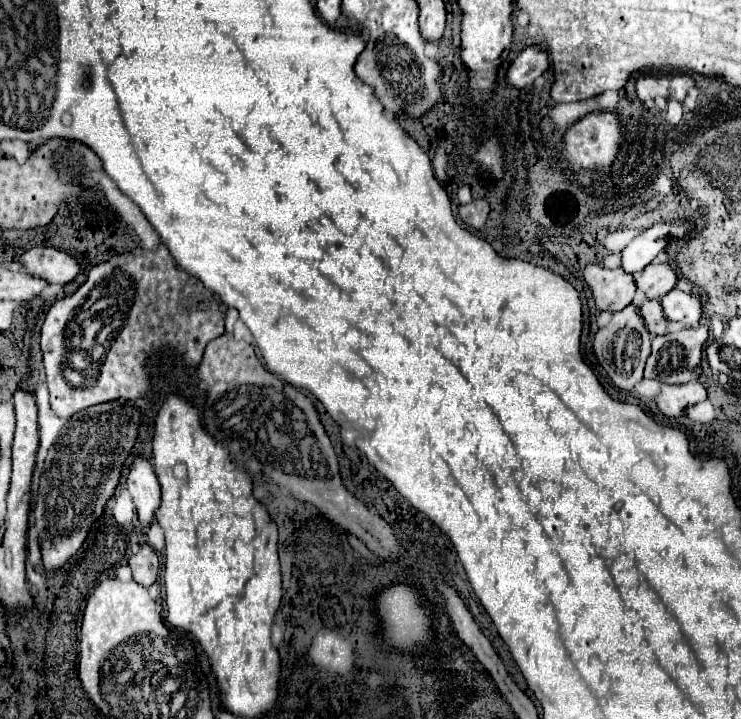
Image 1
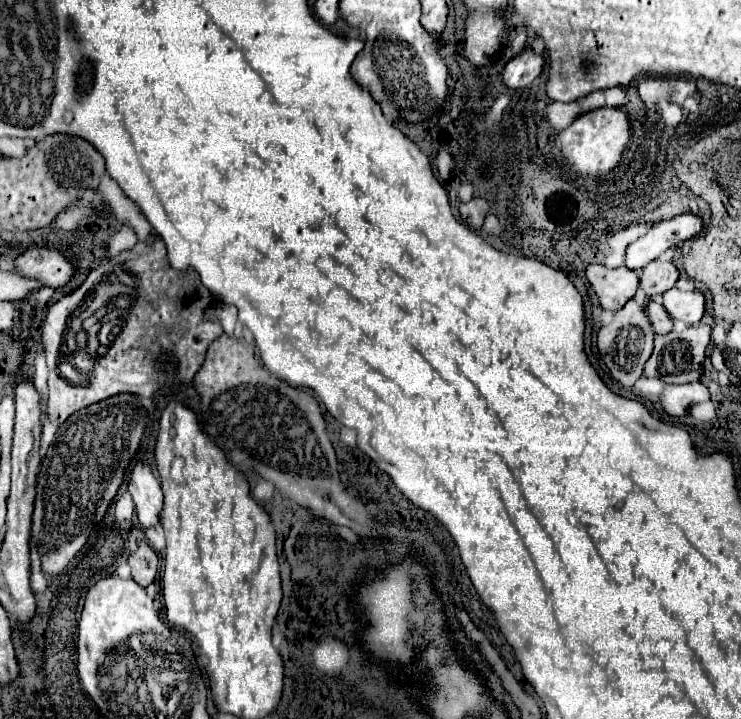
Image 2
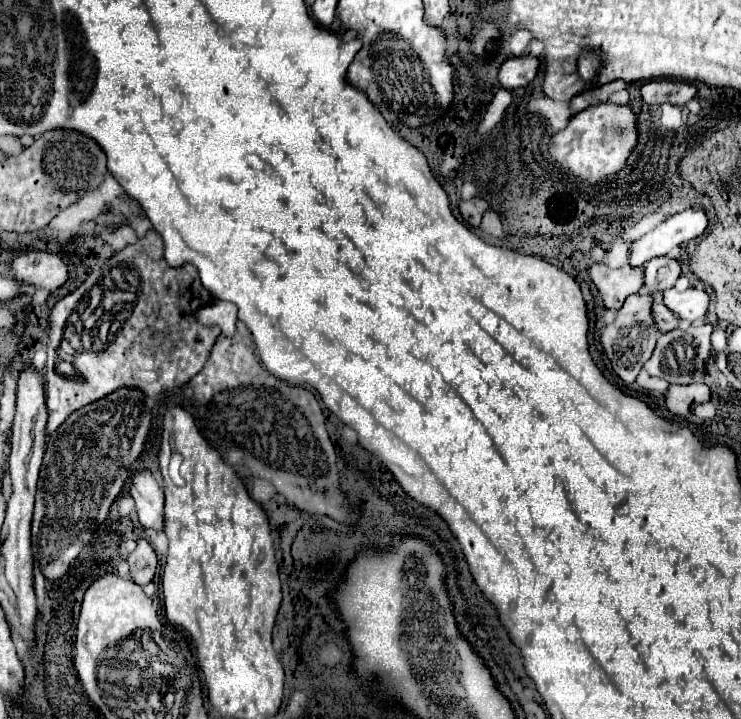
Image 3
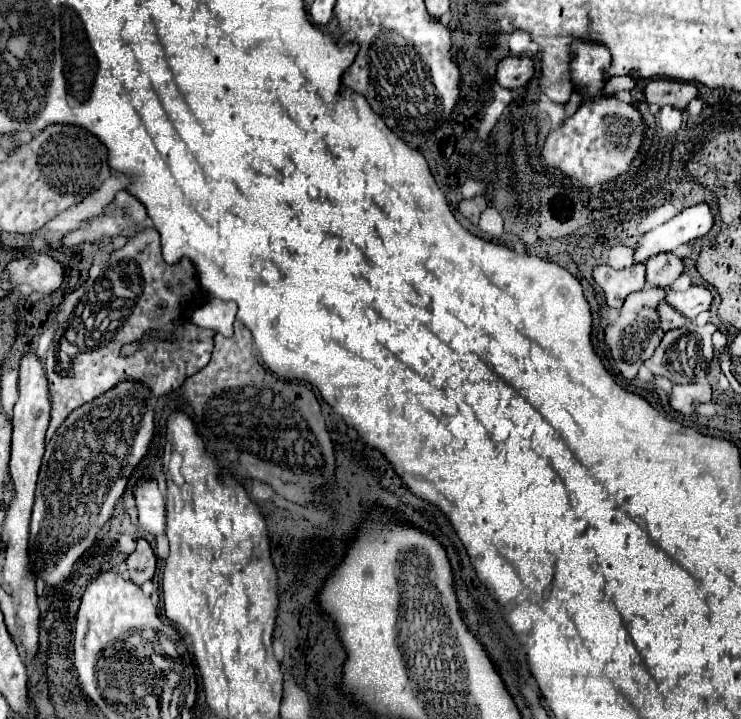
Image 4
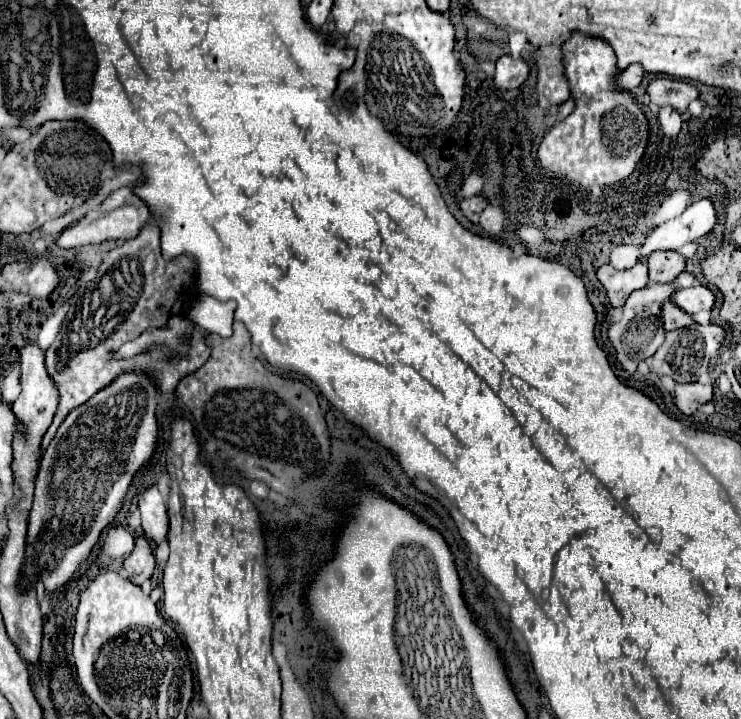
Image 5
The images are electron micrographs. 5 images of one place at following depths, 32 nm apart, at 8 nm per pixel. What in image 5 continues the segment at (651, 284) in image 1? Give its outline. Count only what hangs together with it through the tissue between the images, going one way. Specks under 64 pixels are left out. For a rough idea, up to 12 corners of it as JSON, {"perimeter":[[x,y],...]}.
{"perimeter":[[676,252],[648,258],[648,282],[668,284],[686,266]]}

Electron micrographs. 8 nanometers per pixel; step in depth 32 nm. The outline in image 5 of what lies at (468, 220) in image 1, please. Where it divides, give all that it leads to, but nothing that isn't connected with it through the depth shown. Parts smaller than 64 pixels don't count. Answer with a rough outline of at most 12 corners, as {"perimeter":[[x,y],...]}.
{"perimeter":[[484,196],[466,198],[460,202],[462,214],[478,224],[488,202]]}

